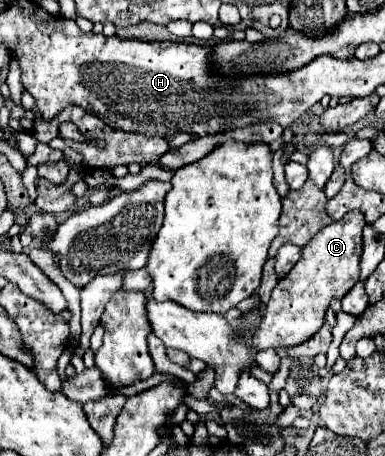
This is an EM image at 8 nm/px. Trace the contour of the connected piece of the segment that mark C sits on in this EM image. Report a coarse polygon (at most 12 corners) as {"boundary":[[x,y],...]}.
{"boundary":[[360,210],[320,230],[272,290],[252,348],[312,338],[360,280]]}

